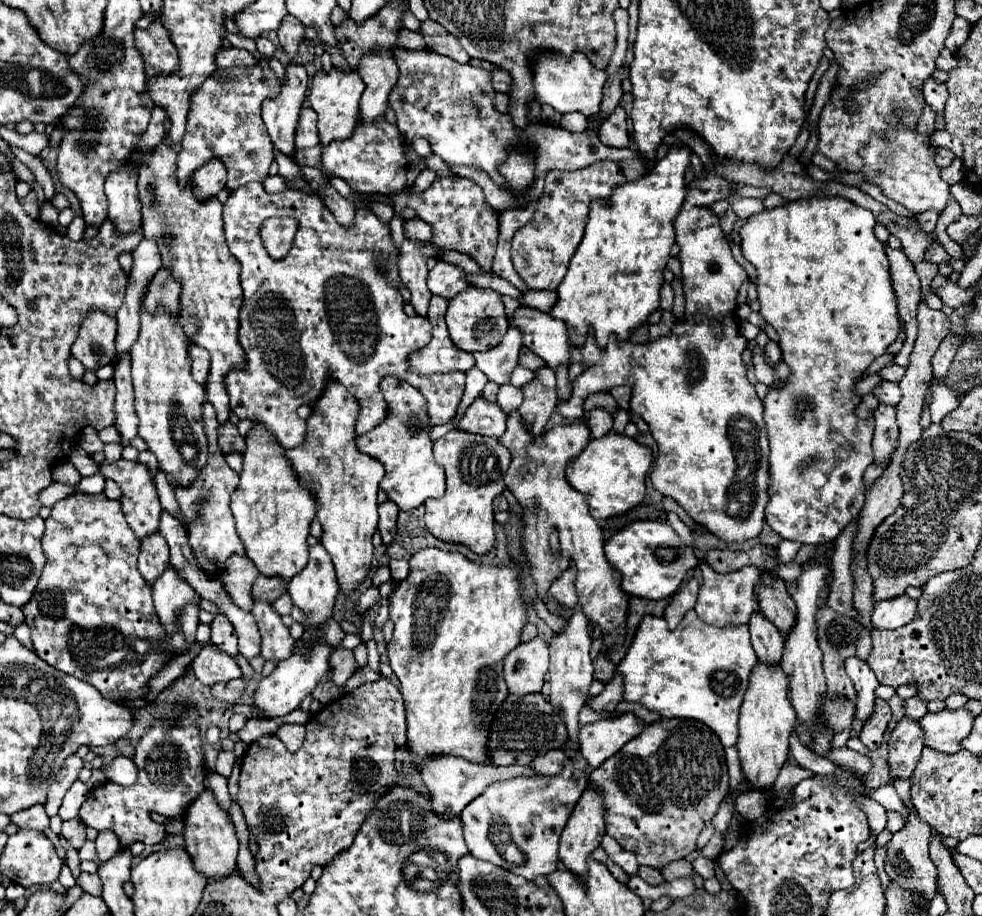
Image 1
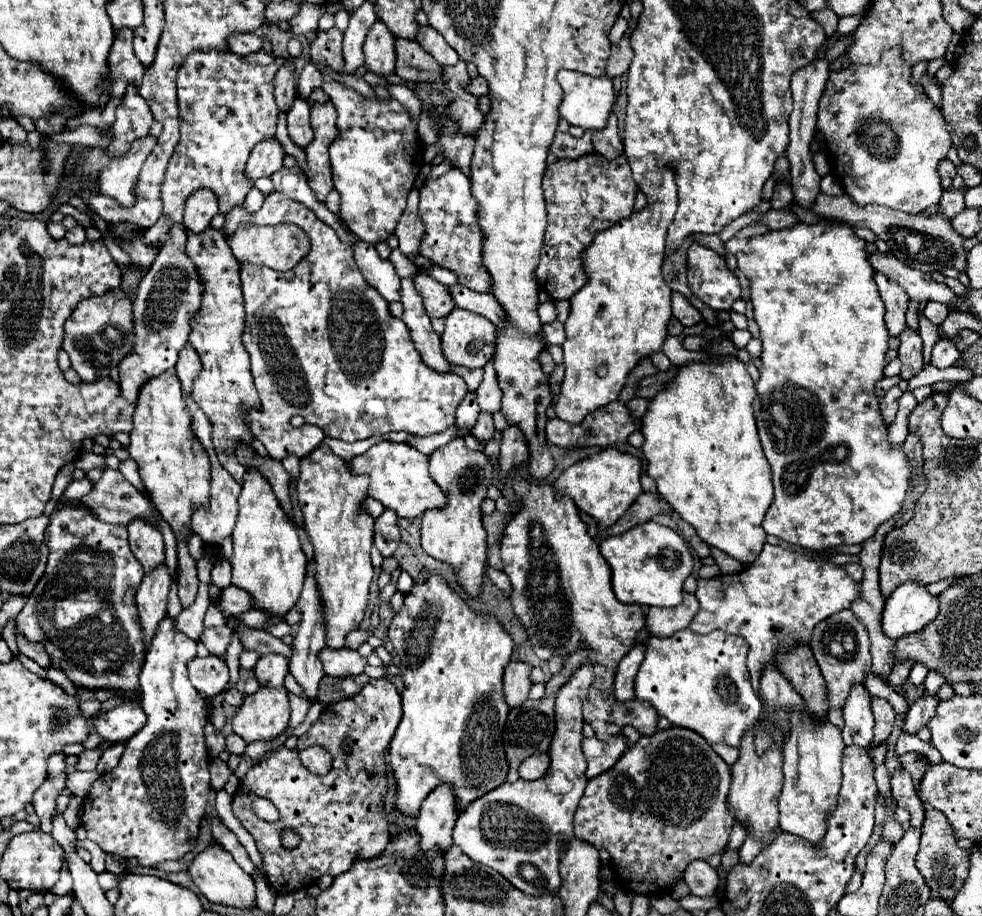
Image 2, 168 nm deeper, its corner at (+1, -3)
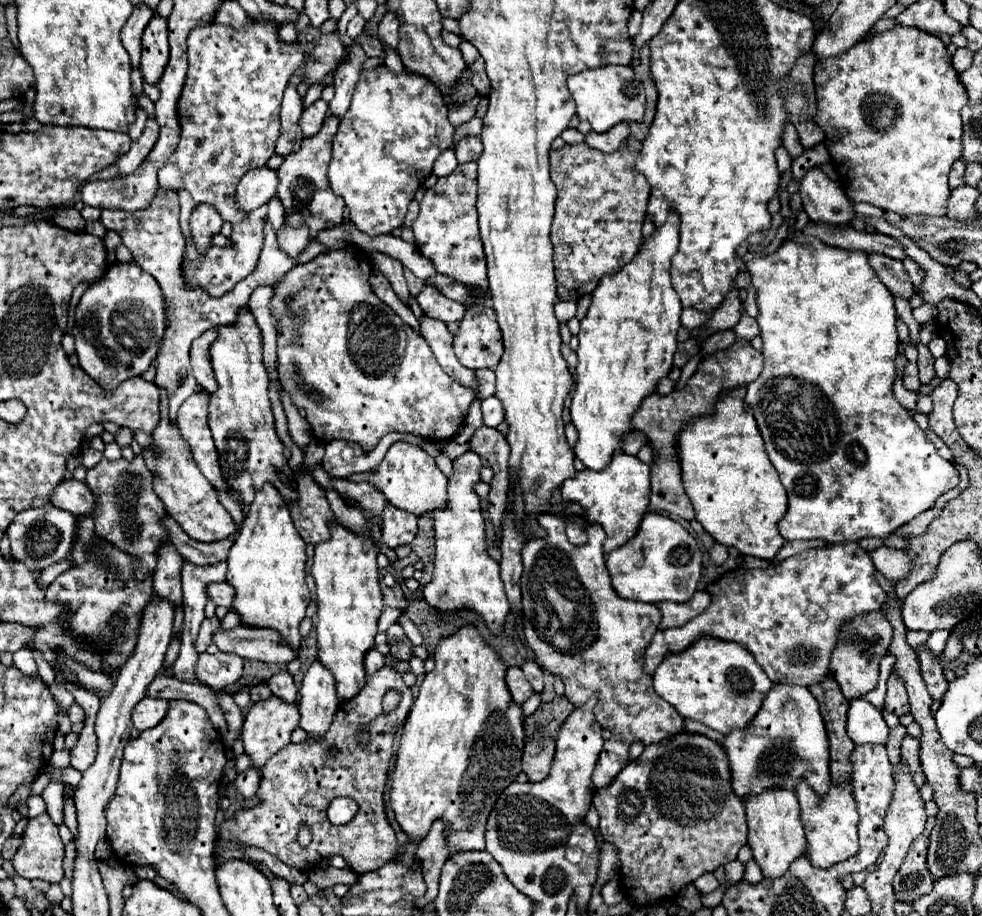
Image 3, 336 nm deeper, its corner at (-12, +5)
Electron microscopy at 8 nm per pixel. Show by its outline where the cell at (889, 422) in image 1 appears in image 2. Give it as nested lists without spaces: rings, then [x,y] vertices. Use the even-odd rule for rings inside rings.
[[[893,386],[891,390],[885,392],[885,396],[883,396],[881,402],[879,402],[881,416],[883,416],[883,420],[885,420],[887,424],[893,424],[893,420],[895,420],[895,414],[897,414],[897,400],[899,400],[901,394],[903,394],[903,390],[901,390],[899,386]]]

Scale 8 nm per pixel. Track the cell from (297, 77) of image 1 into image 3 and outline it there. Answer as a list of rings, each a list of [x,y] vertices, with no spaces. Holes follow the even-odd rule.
[[[266,166],[254,168],[252,172],[246,172],[236,188],[236,200],[244,212],[252,212],[260,206],[264,206],[278,188],[278,174]]]

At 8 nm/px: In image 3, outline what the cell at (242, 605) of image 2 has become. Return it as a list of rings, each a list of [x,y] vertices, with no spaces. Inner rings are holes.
[[[228,582],[210,584],[210,586],[208,586],[208,596],[212,598],[212,602],[214,602],[216,606],[226,606],[226,608],[230,608],[232,596],[234,596],[234,588],[230,588]]]

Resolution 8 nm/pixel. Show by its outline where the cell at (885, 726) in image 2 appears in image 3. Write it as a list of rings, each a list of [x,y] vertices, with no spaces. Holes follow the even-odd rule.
[[[896,672],[890,674],[890,678],[888,678],[888,694],[886,694],[884,708],[888,712],[894,712],[896,716],[902,716],[902,714],[910,712],[910,704],[908,704],[908,694],[906,694],[906,688],[904,688],[904,680],[900,680],[896,676]]]

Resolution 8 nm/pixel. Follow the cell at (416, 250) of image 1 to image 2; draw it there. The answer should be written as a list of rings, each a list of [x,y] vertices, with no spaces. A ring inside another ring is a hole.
[[[403,278],[401,288],[403,288],[401,302],[405,306],[403,322],[407,324],[411,338],[423,356],[423,362],[433,370],[449,372],[449,364],[441,352],[441,340],[433,332],[427,312],[423,312],[423,298],[419,296],[419,292],[415,292],[413,278]]]

